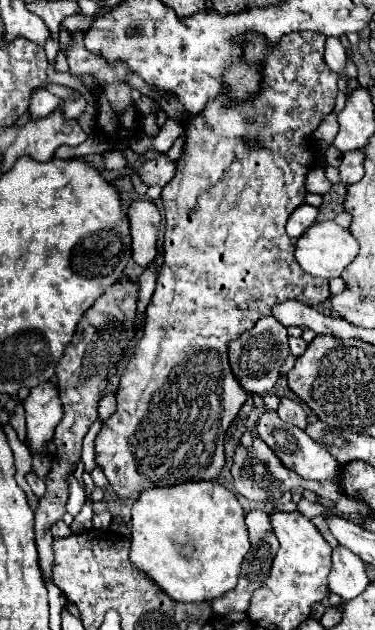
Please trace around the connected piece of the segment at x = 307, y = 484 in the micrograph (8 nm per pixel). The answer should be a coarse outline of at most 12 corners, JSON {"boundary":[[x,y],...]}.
{"boundary":[[254,437],[236,447],[232,477],[248,501],[280,499],[292,487],[326,501],[342,497],[334,481],[308,481],[286,469]]}

